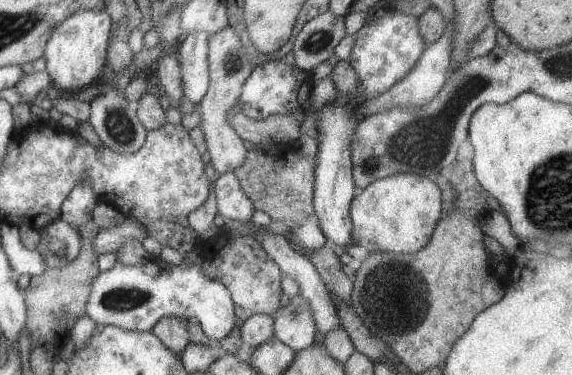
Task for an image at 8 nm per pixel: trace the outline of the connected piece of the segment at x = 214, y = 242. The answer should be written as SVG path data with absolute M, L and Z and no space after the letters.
M229 233L216 234L212 239L202 240L200 245L200 256L202 256L202 272L218 281L230 293L234 305L236 324L222 340L210 340L192 318L186 323L189 342L202 346L222 348L231 355L236 355L243 342L241 339L241 326L252 314L275 315L280 304L280 293L284 291L281 284L282 274L276 263L264 252L262 246L252 234L244 233L242 236L232 236Z

